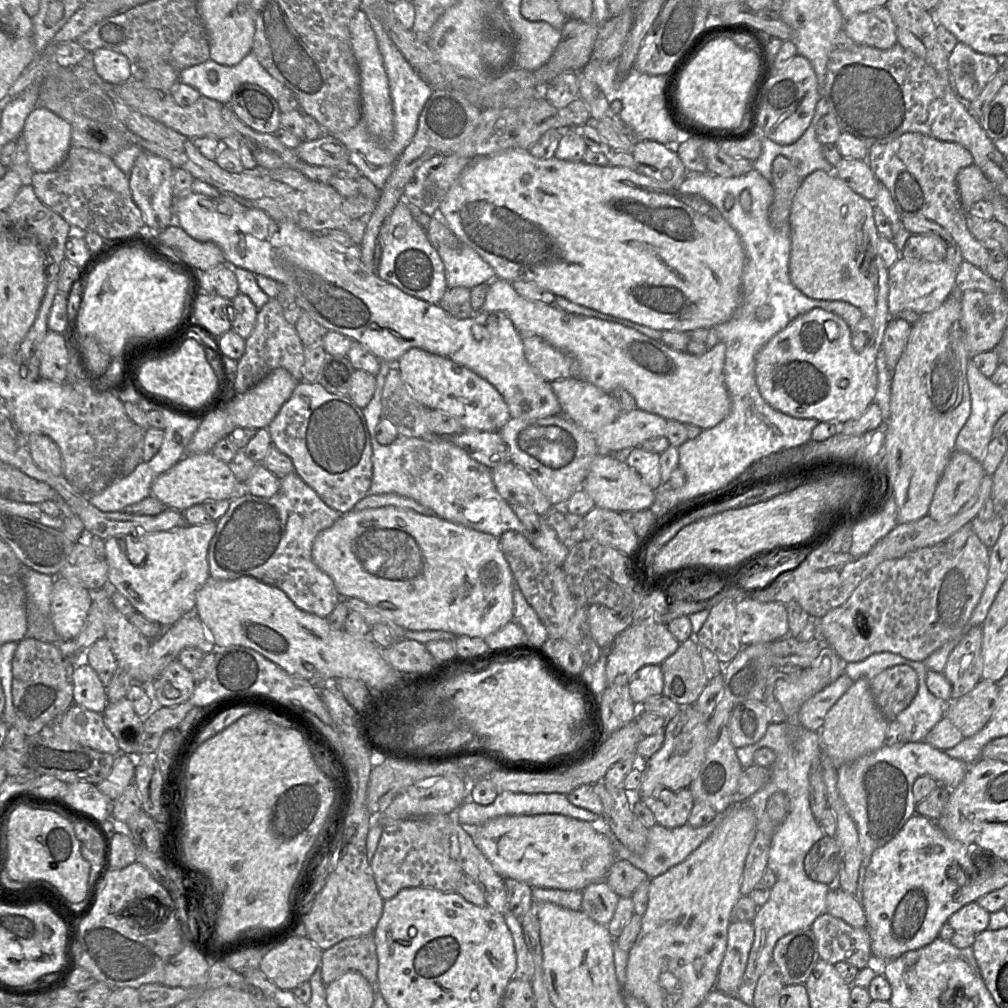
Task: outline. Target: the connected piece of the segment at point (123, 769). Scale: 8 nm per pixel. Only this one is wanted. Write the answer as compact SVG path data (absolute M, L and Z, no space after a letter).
M123 753L116 756L109 775L96 786L110 801L117 800L124 790L133 783L136 757Z

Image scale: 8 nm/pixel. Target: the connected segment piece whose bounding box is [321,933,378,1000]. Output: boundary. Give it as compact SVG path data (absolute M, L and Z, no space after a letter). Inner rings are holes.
M373 933L369 934L369 935L364 935L364 936L359 936L359 937L351 937L351 938L344 939L344 940L338 942L337 944L335 944L334 946L330 947L329 949L326 949L323 951L322 958L321 958L321 978L322 978L322 981L325 985L332 983L336 979L340 978L344 974L351 972L351 971L359 972L361 975L363 975L366 978L366 980L369 982L369 984L374 989L374 1000L375 1000L375 992L378 991L378 977L377 977L377 974L378 974L378 957L377 957L376 944L375 944Z

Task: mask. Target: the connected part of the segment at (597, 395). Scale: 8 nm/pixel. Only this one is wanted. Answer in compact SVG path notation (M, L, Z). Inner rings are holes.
M566 378L552 381L551 387L561 405L561 414L589 432L601 454L640 447L646 440L665 436L667 424L665 418L638 408L626 411L611 393L591 383Z

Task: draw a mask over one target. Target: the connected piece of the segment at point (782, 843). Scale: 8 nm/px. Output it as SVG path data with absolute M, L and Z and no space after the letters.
M790 722L770 723L762 739L752 745L736 748L736 754L743 768L748 768L754 764L753 755L761 748L770 748L776 755L775 762L770 767L769 781L745 803L755 813L757 821L761 820L762 815L766 813L766 805L769 797L775 792L783 792L789 798L789 811L783 823L775 830L772 838L770 851L768 854L768 867L776 875L776 883L771 888L768 901L760 906L756 912L752 924L754 927L754 941L749 953L746 969L737 991L737 997L745 1004L752 1006L754 993L759 978L764 973L772 961L773 949L777 941L785 935L812 926L815 919L826 913L826 895L831 886L811 880L805 873L804 859L811 847L825 836L819 822L813 816L809 801L809 772L813 760L821 756L821 742L819 731L805 729L801 725L793 725Z

